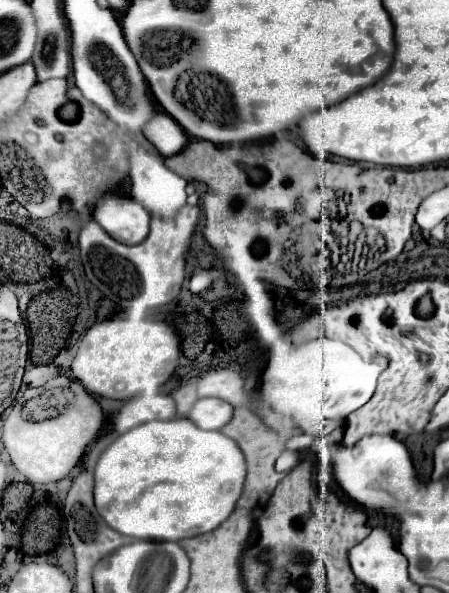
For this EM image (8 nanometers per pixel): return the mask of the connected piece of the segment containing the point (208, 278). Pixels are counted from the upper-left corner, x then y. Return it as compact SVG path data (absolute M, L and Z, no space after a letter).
M196 269L190 279L190 291L192 293L204 293L212 285L212 271L210 269Z

